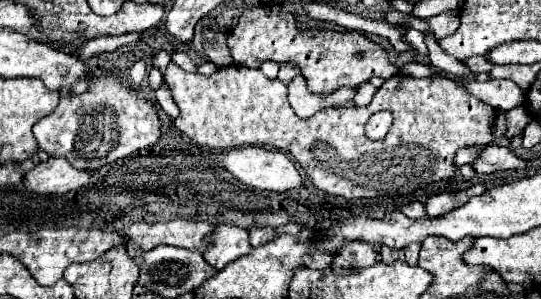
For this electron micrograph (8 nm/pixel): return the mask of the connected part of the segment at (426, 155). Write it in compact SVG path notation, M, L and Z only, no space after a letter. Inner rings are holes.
M169 64L165 72L165 84L173 92L173 100L179 106L181 114L175 118L177 130L187 134L197 144L207 148L237 148L237 146L273 146L281 152L291 154L311 182L333 196L345 198L381 198L381 196L399 196L415 192L431 182L451 178L455 172L455 152L463 146L485 146L493 142L493 114L495 108L477 100L465 88L457 86L451 78L413 78L397 74L383 82L377 90L373 102L365 108L357 106L339 106L323 108L311 118L297 118L287 100L287 86L281 80L269 80L261 70L251 70L245 66L223 66L211 76L191 74L181 70L177 64ZM389 110L393 114L393 126L387 136L379 142L373 142L365 136L365 124L373 112Z

